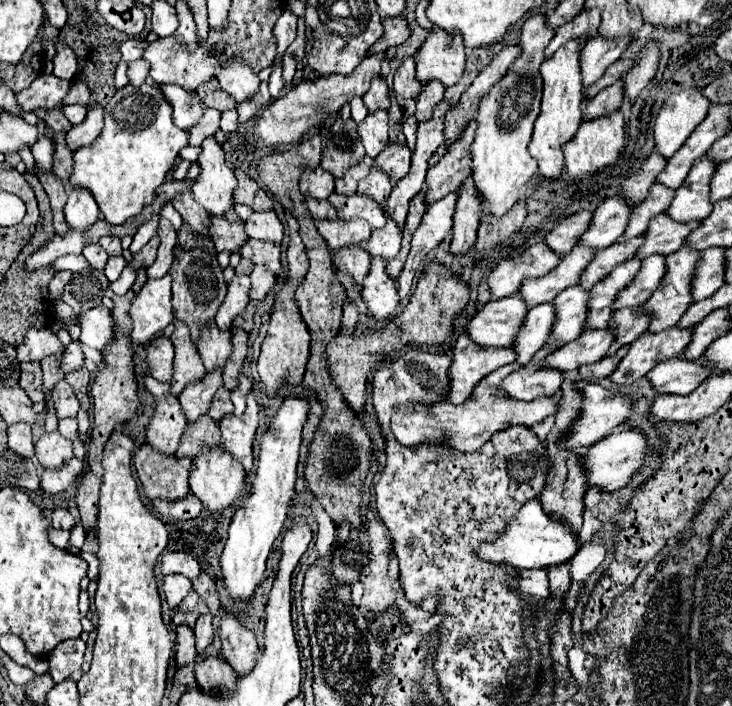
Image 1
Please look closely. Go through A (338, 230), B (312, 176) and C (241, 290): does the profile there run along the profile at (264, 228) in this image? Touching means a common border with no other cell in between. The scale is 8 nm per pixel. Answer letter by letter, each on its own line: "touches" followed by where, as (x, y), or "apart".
A: apart
B: apart
C: apart

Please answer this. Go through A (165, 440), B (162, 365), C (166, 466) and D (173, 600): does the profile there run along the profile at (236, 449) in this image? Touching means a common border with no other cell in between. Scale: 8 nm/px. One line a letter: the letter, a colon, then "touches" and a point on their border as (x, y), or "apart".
A: apart
B: apart
C: apart
D: apart

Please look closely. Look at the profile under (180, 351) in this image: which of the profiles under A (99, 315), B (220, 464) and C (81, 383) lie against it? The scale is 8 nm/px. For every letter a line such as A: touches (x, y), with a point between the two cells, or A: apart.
A: apart
B: apart
C: apart

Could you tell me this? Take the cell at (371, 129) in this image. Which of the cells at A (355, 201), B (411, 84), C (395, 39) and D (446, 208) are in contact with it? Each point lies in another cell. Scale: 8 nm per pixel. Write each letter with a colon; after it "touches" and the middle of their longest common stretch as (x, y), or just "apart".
A: apart
B: apart
C: apart
D: apart

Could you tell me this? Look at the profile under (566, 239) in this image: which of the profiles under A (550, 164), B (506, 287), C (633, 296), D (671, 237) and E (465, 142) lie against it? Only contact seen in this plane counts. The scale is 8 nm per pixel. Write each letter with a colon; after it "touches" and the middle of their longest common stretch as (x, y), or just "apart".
A: apart
B: touches (550, 249)
C: apart
D: apart
E: apart

